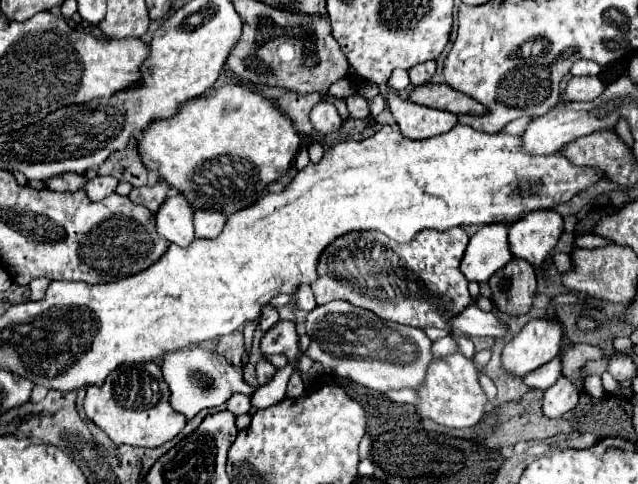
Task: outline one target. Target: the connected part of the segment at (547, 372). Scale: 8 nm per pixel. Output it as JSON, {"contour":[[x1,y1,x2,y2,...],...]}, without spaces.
{"contour":[[557,356,551,362,547,362,541,368,537,368,535,372,527,374,527,378,523,378,523,382,527,386,539,388,539,390,547,390,551,386,551,382,557,382,559,376,561,376,561,358]]}

